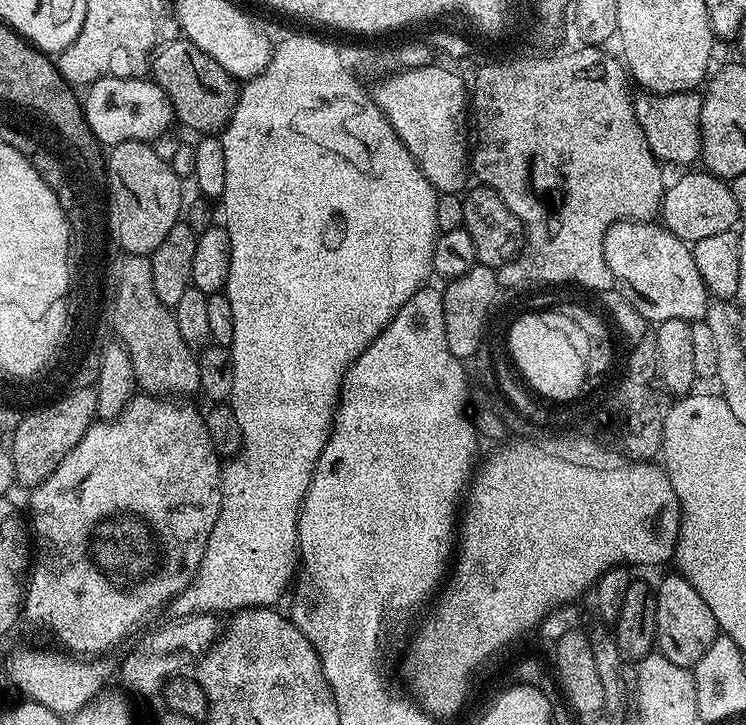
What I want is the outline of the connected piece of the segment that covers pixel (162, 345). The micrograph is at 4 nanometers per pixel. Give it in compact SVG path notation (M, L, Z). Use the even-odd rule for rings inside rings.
M126 257L120 266L118 278L119 308L117 324L121 325L124 340L134 349L136 383L145 393L161 398L188 398L191 392L200 392L197 353L182 338L173 309L154 294L152 262Z

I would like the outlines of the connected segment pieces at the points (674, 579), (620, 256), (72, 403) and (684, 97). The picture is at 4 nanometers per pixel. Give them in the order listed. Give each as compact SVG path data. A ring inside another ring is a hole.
M671 574L661 584L655 585L656 609L658 622L656 623L656 648L659 655L670 658L677 666L695 669L696 663L710 650L720 632L718 622L710 606L706 606L702 594L686 582L686 578L679 574Z
M616 221L604 235L603 256L619 291L642 318L650 322L666 318L703 321L710 293L694 265L692 249L661 223Z
M92 386L62 395L28 412L10 436L15 483L25 484L25 489L31 490L50 478L62 458L66 458L66 454L70 454L70 450L78 446L82 434L86 434L86 430L96 419L96 390Z
M643 90L637 91L632 97L632 105L636 111L638 118L638 126L642 126L642 130L646 134L646 142L650 142L650 150L655 154L656 159L668 164L688 164L684 166L692 166L700 160L700 115L702 114L702 102L704 101L703 95L699 91L693 90L690 92L675 92L674 94L658 94L657 92L646 92Z

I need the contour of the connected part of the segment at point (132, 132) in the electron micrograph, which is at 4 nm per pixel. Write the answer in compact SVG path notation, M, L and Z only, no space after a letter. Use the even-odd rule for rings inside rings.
M107 76L87 85L85 92L88 93L82 96L84 117L90 130L100 139L101 145L115 146L131 140L156 142L174 124L172 103L151 78Z

